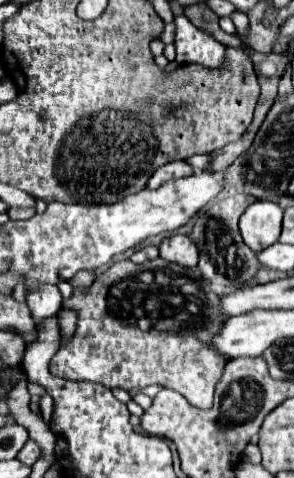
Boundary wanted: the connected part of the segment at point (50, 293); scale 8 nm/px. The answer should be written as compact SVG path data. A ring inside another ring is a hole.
M38 288L36 292L30 292L26 296L26 304L32 312L32 318L34 320L42 320L42 318L48 318L52 316L54 312L60 310L60 292L58 288Z

